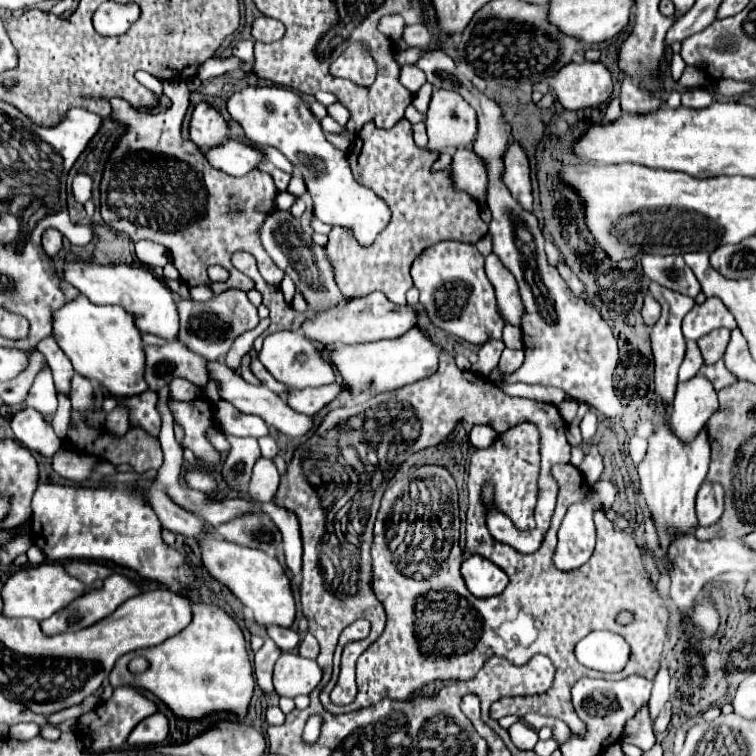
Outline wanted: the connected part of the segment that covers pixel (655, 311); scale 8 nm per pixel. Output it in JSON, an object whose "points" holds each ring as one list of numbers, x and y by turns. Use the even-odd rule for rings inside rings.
{"points":[[647,295,645,297,645,305,643,305,643,319,645,319,645,323,653,325,659,319,659,313,661,313,659,303,651,295]]}

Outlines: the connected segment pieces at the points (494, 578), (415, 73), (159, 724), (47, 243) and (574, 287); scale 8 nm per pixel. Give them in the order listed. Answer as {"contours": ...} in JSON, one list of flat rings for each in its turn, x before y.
{"contours":[[[471,555,461,565,461,575,465,579,467,589,475,597,493,597,497,593,503,593,509,579,507,575,489,559,481,555]],[[407,65,401,69,401,83,413,93,417,93,417,89,425,83,425,73,417,65]],[[153,713,143,719,129,735,129,745,149,745,161,743,169,735,169,719,165,713]],[[47,229,47,231,43,233,43,249,45,249,47,255,55,255,55,253,59,253,61,245,63,245,63,235,61,235,59,231,55,231,55,229]],[[559,261,557,263,557,271,561,273,561,277,565,279,565,283,569,285,569,289,577,295,577,297,581,297,583,293,585,293,585,287,583,287,583,283,581,283,581,279,563,263,563,261]]]}

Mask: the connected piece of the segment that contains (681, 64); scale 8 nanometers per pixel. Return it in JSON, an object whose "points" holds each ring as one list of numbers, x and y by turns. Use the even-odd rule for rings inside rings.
{"points":[[673,53,673,55,671,55,671,61,669,61,669,67,671,67,671,74,673,79,677,81,677,79,681,77,683,69,685,69,685,61,681,59,681,55,679,55,679,53]]}

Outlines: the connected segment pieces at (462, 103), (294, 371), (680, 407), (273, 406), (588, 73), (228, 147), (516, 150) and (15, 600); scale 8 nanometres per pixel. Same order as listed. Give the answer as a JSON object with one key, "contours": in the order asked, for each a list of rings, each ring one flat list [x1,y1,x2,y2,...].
{"contours":[[[435,95,429,103,431,113,427,113,427,151,445,151,457,149,473,143,477,123,475,111,463,97,443,97]],[[279,331,267,335,263,341,263,349,259,353,259,361,267,367,267,371,271,371,271,375,275,375,275,379,287,383,291,389,321,387,335,381,335,369,323,357,319,345,299,331]],[[695,375,687,383,679,383,673,413,667,421,669,429,683,443,691,443,705,427,707,419,717,411,717,392,707,377]],[[211,361,211,363,207,363,207,371,209,371,211,377,219,383,219,395,221,395,223,399,227,399,229,403,233,403,233,405,235,405,239,411,243,411,243,413,251,413,251,415,261,417,267,425,275,427,279,433,289,435,289,437,303,437,303,435,307,435,309,431,315,429,313,417,303,415,303,413,297,413,297,411,291,409,279,395,275,395,275,393,269,391,267,387,247,383,239,373,231,371,225,363,221,363,221,361]],[[569,63,549,79,557,101,571,111,607,103,613,93,611,71,603,63]],[[229,139,219,147,207,149,205,155,215,169,221,169,235,177,241,177,251,169,257,169,265,159,263,151,235,139]],[[511,141,511,145,505,151,505,167,507,173,503,181,507,187,511,187,515,199,523,203,523,207,531,209,533,205,533,187,531,187,531,169,525,149,519,145,519,141]],[[41,563,33,569,21,569,13,573,1,589,3,595,3,615,5,617,31,617,43,621,57,613,59,609,67,607,71,601,81,597,87,591,87,585,75,577,71,577,63,563]]]}

